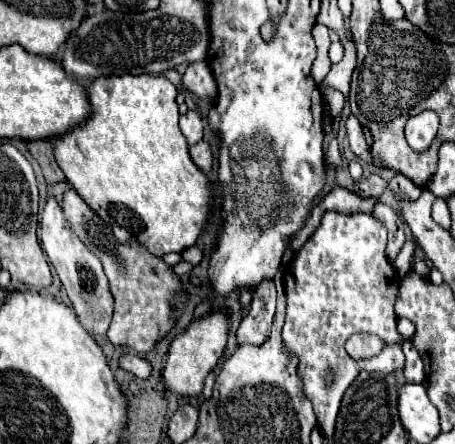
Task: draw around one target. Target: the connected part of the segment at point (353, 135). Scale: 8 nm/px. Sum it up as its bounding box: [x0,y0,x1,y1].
[346,116,374,164]

